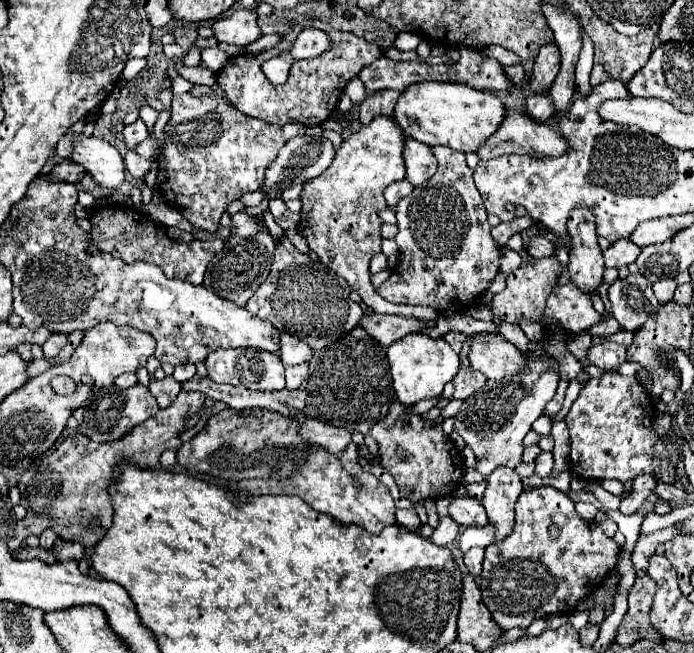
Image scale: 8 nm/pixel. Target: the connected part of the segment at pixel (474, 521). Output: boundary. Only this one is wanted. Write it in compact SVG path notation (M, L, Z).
M454 499L448 507L448 517L452 517L458 525L484 527L488 523L486 511L478 499Z

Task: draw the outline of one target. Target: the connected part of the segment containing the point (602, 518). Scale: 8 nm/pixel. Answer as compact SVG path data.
M598 511L595 521L598 523L598 527L600 527L608 537L614 537L614 533L618 531L618 525L616 525L612 519L608 519L602 511Z

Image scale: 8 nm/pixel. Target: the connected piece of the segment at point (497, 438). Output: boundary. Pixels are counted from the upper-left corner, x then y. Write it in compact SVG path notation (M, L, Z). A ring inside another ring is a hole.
M526 357L526 361L528 371L504 377L502 381L486 381L478 393L464 399L454 417L454 431L474 451L474 469L484 477L488 477L496 467L516 467L522 463L522 439L556 393L560 381L558 363L546 357Z

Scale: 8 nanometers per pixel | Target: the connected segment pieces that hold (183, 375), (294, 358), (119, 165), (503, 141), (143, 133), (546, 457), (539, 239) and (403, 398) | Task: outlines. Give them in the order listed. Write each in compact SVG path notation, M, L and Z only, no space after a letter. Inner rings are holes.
M186 363L186 365L178 365L178 367L174 369L174 375L172 375L172 377L174 377L178 383L184 383L184 381L190 381L194 375L196 375L196 365Z
M280 333L280 357L284 365L298 365L298 363L308 363L312 357L312 349L300 341L298 337L292 337L288 333Z
M76 135L72 141L72 161L80 163L86 167L86 171L94 177L94 181L108 189L116 191L120 189L126 169L124 161L114 145L100 137L86 137L86 135Z
M508 111L506 119L502 121L502 125L498 127L498 131L478 149L478 157L482 161L506 155L506 153L518 153L518 155L530 155L530 157L560 157L564 151L568 149L566 139L554 129L554 125L548 123L536 123L530 117L526 117L524 113L518 111Z
M138 119L138 121L134 121L132 125L124 127L122 135L124 135L124 143L126 143L126 147L128 147L128 149L134 149L140 141L144 141L144 139L148 137L148 129L146 129L144 121Z
M542 451L542 453L536 457L534 463L536 464L536 475L538 475L538 477L548 477L548 475L552 473L552 465L554 465L553 454Z
M536 235L536 237L532 237L532 239L530 239L526 253L528 253L530 257L534 257L534 259L550 257L550 255L554 253L554 245L552 245L548 239L544 239L542 235Z
M410 333L388 347L388 363L392 373L392 387L402 405L414 405L426 397L440 397L442 389L460 369L458 355L444 339L432 339L422 333Z

